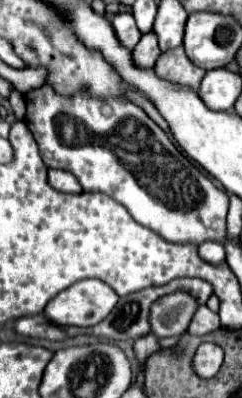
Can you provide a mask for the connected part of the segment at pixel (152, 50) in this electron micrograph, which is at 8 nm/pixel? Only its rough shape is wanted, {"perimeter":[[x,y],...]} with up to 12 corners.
{"perimeter":[[147,32],[133,48],[133,60],[153,68],[161,50],[157,34]]}

